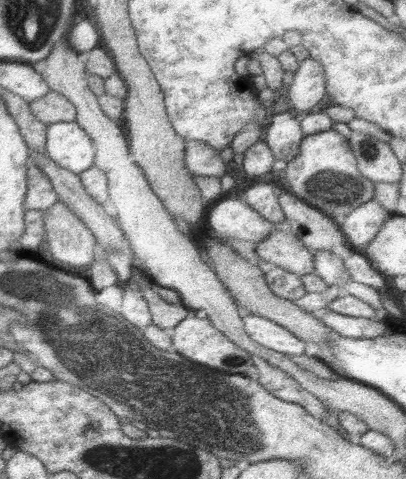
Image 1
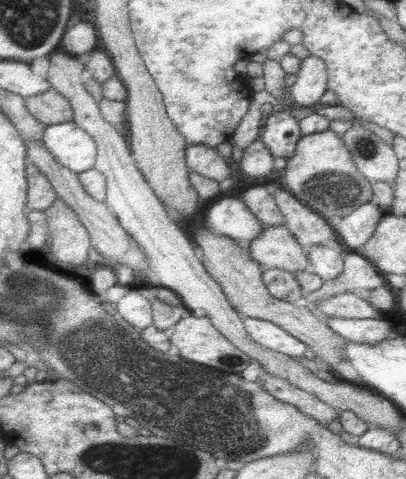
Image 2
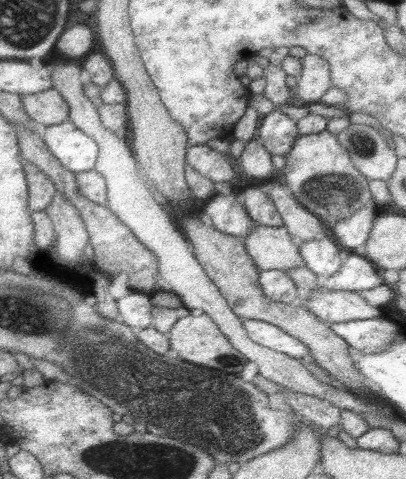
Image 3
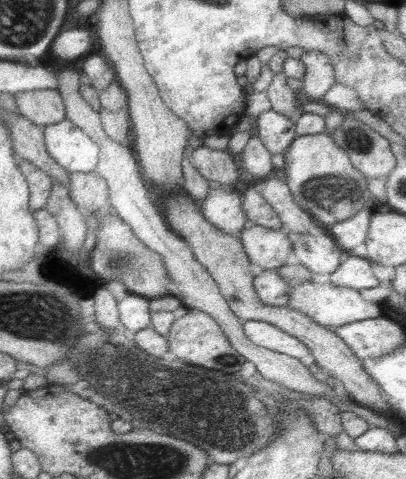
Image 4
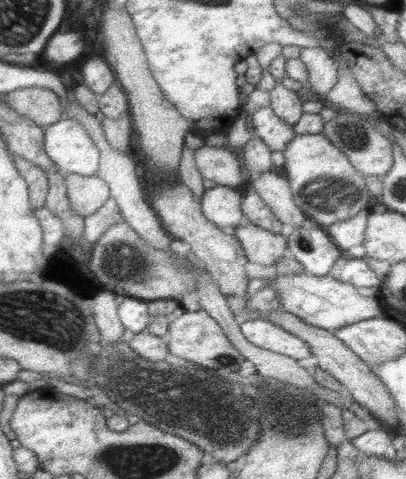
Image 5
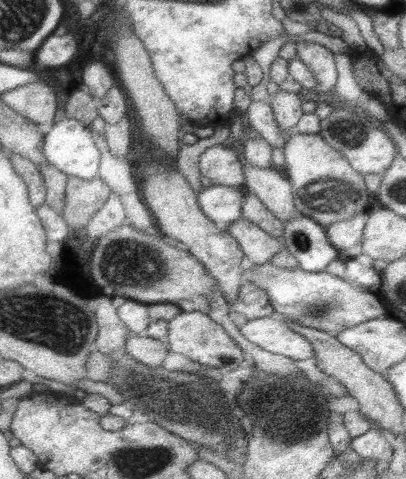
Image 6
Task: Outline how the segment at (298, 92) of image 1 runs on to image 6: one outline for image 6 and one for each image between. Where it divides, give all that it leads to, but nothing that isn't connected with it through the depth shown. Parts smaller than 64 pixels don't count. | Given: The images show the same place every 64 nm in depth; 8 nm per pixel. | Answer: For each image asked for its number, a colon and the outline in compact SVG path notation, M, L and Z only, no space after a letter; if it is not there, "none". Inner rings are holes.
2: M307 56L301 60L301 68L295 74L297 82L291 86L291 100L301 106L319 104L321 96L327 92L327 66L317 56Z
3: M305 54L301 58L301 64L303 64L303 70L301 70L301 76L297 78L295 94L303 102L317 104L323 98L323 94L333 86L329 64L325 58L313 56L313 54Z
4: M303 52L299 60L305 66L305 78L301 80L303 82L301 92L313 100L321 100L325 92L329 92L329 88L337 84L331 60L321 52Z
5: M303 48L299 54L299 60L305 64L307 72L309 72L309 90L315 94L327 94L339 78L337 72L337 64L331 58L331 54L323 48Z
6: M299 42L295 50L297 50L297 58L313 72L315 80L319 82L319 92L329 94L337 82L335 54L313 42Z

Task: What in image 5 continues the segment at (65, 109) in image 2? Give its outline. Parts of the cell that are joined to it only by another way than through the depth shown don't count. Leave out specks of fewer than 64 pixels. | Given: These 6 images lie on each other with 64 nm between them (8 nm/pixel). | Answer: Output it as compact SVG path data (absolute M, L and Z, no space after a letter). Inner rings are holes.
M23 88L5 96L7 106L13 108L19 116L31 118L33 124L51 126L59 122L61 106L59 96L47 88Z

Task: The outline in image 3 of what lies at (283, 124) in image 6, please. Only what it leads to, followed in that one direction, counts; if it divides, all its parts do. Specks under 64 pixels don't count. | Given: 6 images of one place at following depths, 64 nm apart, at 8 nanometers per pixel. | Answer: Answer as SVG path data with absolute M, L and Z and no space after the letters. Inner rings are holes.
M287 46L273 48L273 52L271 52L271 56L269 56L269 68L263 70L263 74L265 74L263 78L267 80L267 86L265 86L263 96L265 96L269 102L277 104L277 106L287 104L287 100L289 100L289 90L291 90L291 88L285 86L285 78L287 78L289 74L285 74L285 72L281 70L281 62L283 62L287 56L289 56L289 48L287 48Z

